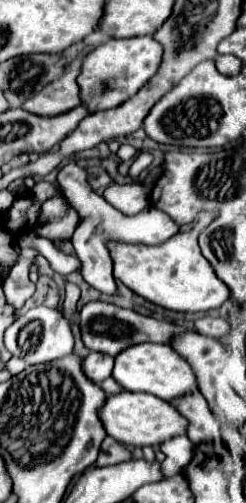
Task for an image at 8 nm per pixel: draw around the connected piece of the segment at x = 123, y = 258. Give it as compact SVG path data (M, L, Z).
M202 210L198 212L198 220L192 222L192 228L188 232L178 232L170 240L158 246L128 244L128 242L116 242L116 240L106 242L106 246L110 248L112 264L114 264L114 278L122 280L138 296L158 306L164 306L168 310L206 312L206 310L222 306L230 298L230 292L226 290L226 284L214 274L206 258L202 258L202 252L198 250L200 232L214 218L216 218L214 212Z

